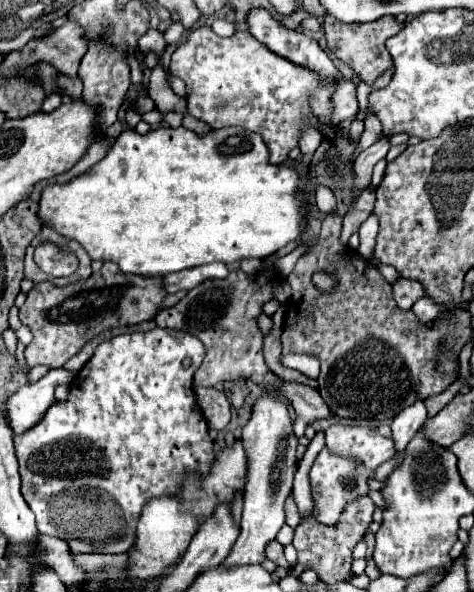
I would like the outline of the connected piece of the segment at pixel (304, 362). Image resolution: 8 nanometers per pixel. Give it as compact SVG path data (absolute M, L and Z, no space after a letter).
M296 354L296 356L284 356L282 364L288 368L296 368L304 372L310 378L318 378L320 372L320 362L316 356L306 356L306 354Z

